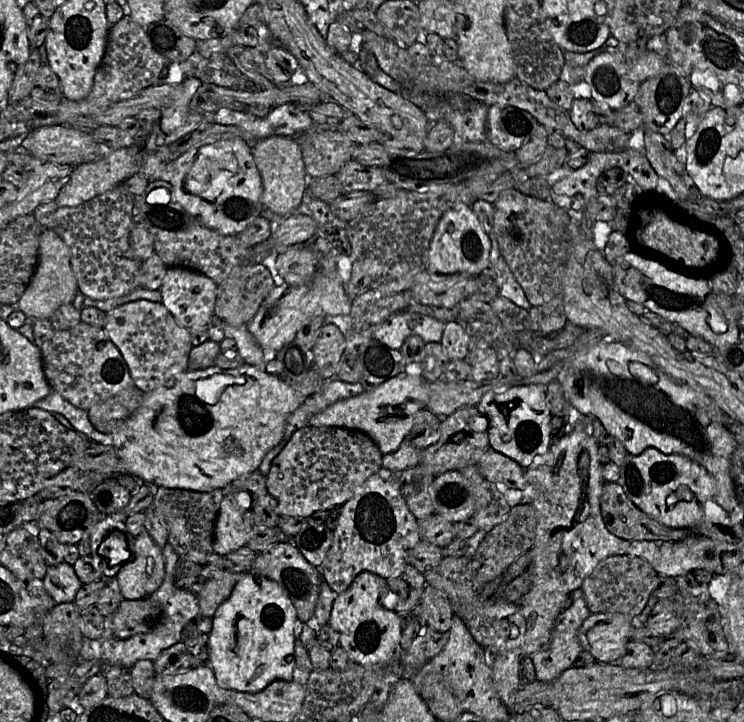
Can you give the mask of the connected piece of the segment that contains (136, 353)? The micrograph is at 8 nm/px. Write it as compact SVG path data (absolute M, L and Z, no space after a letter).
M136 300L117 306L106 313L103 329L122 354L134 386L143 393L165 386L188 370L191 335L161 302Z

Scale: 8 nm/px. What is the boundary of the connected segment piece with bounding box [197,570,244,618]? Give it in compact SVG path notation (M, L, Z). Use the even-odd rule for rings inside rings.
M224 570L220 577L208 579L202 591L197 595L200 615L212 618L220 604L230 596L243 574Z

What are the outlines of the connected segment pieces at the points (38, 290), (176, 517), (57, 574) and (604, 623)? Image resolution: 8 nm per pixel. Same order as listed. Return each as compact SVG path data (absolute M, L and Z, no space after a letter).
M43 228L38 263L16 309L25 314L27 319L49 320L60 306L72 304L77 291L77 280L71 267L69 248L58 234L49 228Z
M158 487L150 509L164 519L168 529L168 543L180 558L203 562L214 552L214 527L223 499L223 489L196 492L179 488Z
M65 561L47 567L43 584L55 604L73 602L83 585L74 567Z
M621 613L590 614L579 629L578 639L597 662L614 663L625 654L632 628L630 619Z

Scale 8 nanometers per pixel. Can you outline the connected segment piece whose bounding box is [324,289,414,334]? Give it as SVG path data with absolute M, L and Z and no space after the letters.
M368 289L352 299L348 316L325 316L324 325L336 325L344 334L350 329L352 321L369 326L380 325L393 315L406 311L412 301L414 299L409 290L389 296Z

